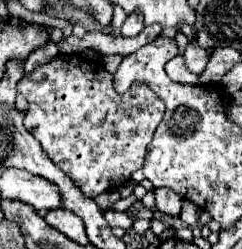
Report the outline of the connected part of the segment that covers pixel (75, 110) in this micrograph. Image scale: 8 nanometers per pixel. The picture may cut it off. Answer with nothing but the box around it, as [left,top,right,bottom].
[17,54,165,198]

